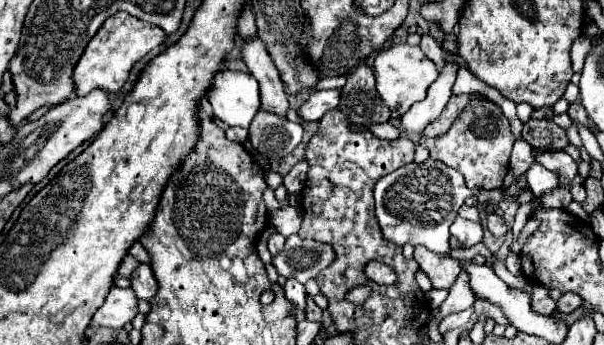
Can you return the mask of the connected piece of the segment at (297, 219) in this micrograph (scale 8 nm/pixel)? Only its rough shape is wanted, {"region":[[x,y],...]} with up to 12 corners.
{"region":[[283,206],[269,214],[269,224],[283,236],[301,226],[301,208]]}

